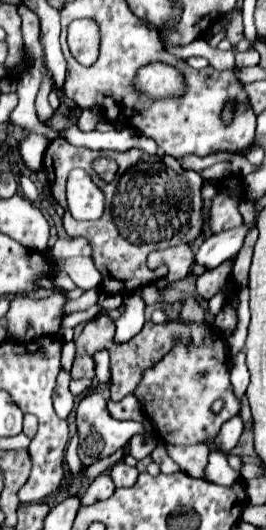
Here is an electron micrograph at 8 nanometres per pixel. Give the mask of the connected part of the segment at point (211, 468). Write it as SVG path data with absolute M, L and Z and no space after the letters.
M221 452L209 454L209 464L205 468L205 476L209 482L219 484L219 486L233 486L233 482L237 482L237 478L241 478L241 474L227 464L227 456Z

